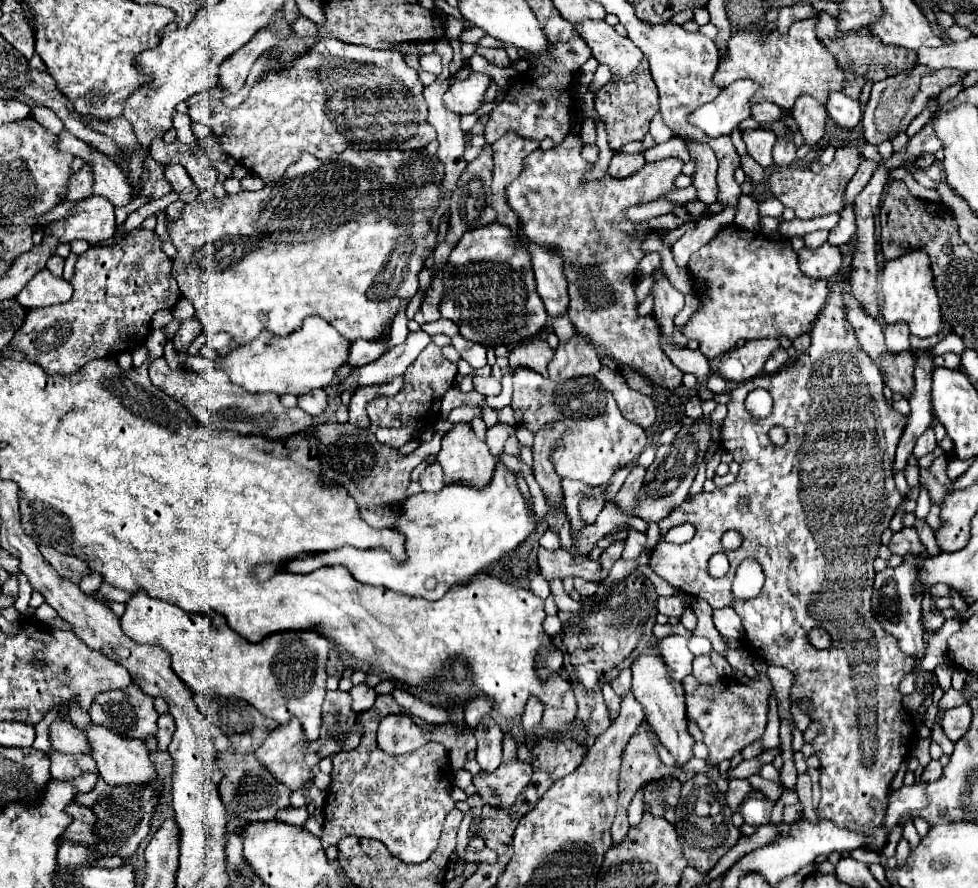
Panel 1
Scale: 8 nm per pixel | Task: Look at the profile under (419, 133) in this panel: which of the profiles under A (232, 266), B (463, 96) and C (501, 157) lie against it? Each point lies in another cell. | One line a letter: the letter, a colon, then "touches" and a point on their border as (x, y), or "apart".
A: touches (340, 153)
B: apart
C: apart

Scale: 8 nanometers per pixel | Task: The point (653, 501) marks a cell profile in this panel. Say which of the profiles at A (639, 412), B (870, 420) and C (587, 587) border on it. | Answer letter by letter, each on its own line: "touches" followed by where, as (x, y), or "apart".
A: apart
B: touches (673, 509)
C: apart

